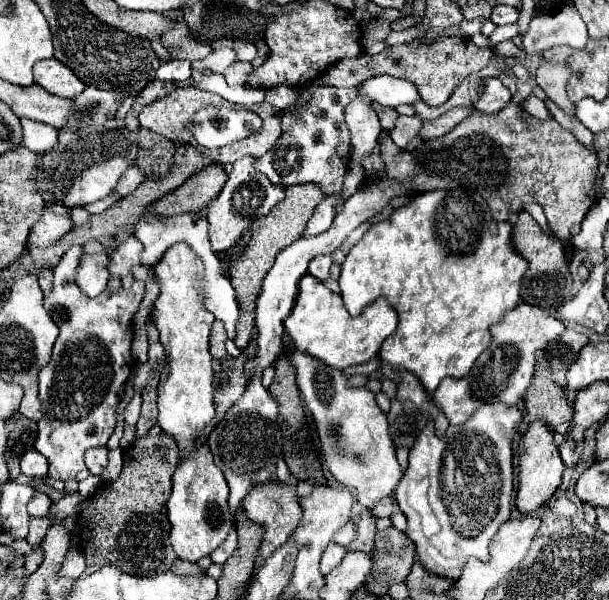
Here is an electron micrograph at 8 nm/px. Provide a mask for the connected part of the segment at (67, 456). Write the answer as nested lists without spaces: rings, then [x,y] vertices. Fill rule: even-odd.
[[[71,246],[59,260],[59,264],[53,270],[53,288],[43,298],[45,310],[49,310],[49,316],[59,326],[59,338],[53,348],[51,362],[39,370],[39,400],[43,408],[43,418],[39,420],[35,450],[43,454],[49,462],[49,476],[57,480],[73,480],[83,468],[85,460],[83,454],[87,448],[105,446],[113,428],[115,428],[115,416],[113,408],[119,398],[119,390],[129,380],[135,368],[135,360],[131,354],[131,342],[133,342],[133,318],[145,298],[145,282],[135,280],[129,290],[119,288],[117,292],[105,290],[97,298],[87,298],[75,284],[75,270],[79,264],[83,250],[81,246]],[[97,340],[97,352],[93,356],[87,354],[87,348]]]

